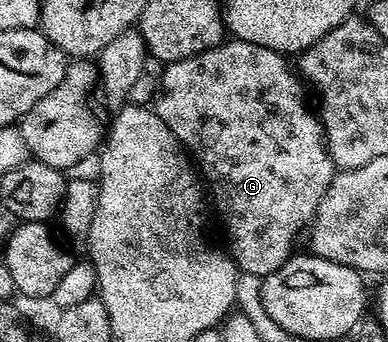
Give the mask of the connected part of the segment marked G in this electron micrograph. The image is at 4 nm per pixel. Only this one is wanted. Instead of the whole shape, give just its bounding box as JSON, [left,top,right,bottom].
[152,38,336,278]

